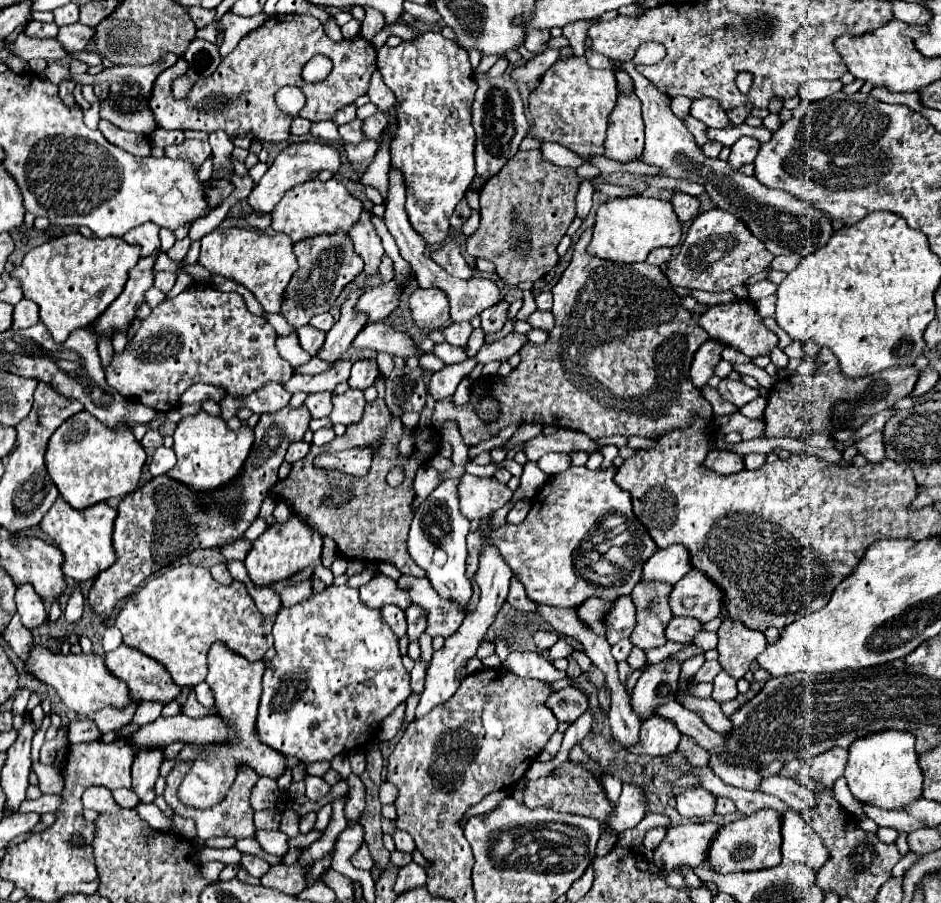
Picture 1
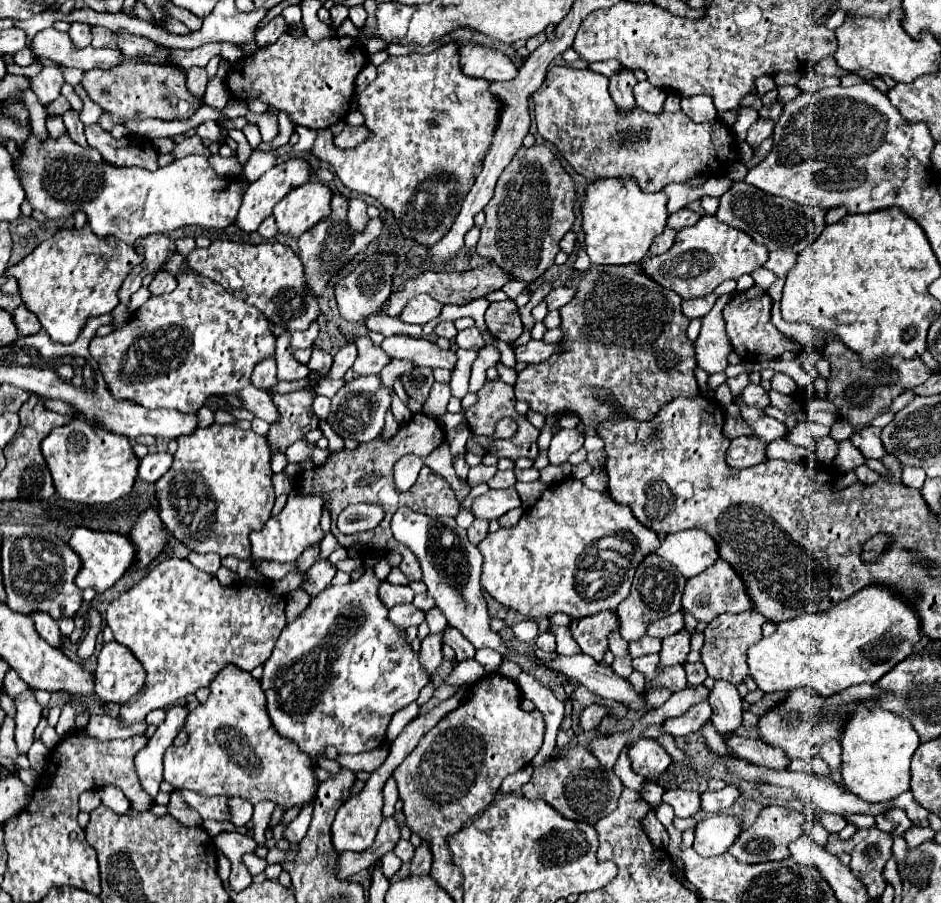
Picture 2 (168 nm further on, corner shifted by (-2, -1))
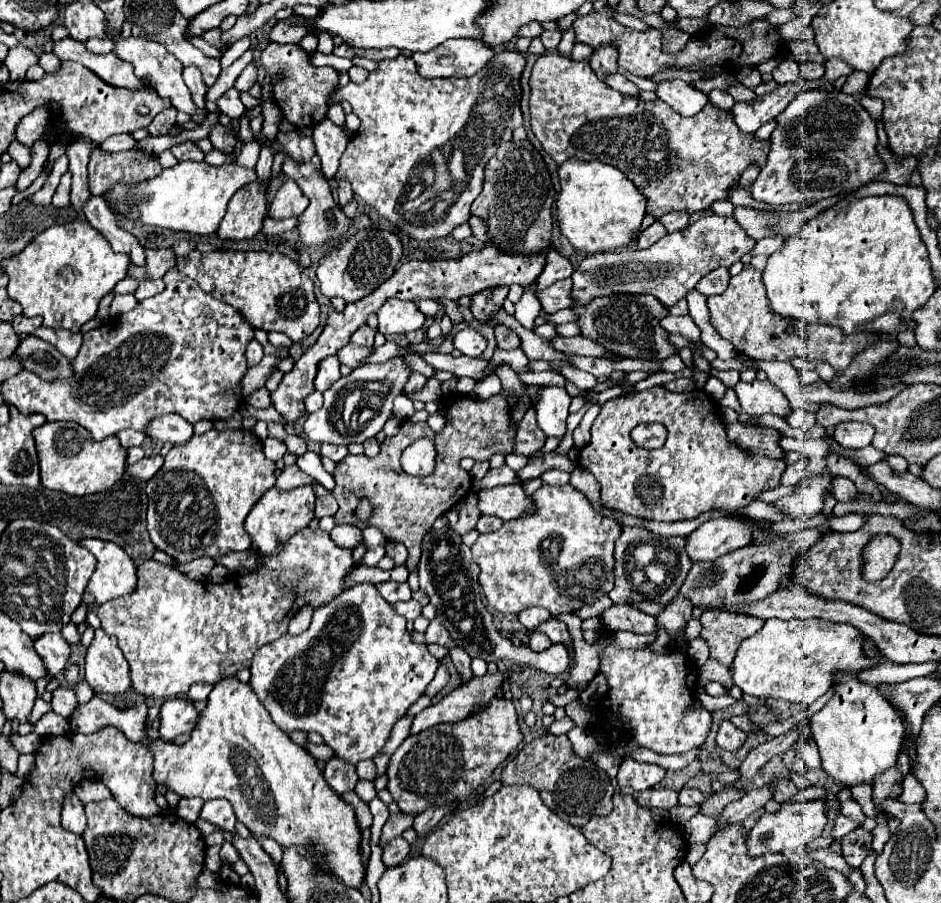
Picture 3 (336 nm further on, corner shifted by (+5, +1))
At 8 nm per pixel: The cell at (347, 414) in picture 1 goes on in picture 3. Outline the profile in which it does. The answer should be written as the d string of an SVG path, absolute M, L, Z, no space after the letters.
M401 357L389 359L387 363L353 369L347 377L337 379L337 383L333 383L333 387L323 393L323 407L307 417L305 435L311 441L333 445L363 443L365 439L375 437L383 429L385 421L391 417L393 399L403 393L403 385L409 373L411 371L403 365Z

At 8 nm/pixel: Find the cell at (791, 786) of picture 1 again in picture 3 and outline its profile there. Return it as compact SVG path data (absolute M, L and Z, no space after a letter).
M837 815L837 819L833 821L831 835L833 835L835 839L841 839L841 837L845 837L847 833L851 833L855 827L857 827L857 823L855 823L855 821L851 821L851 819L849 819L849 817L845 817L845 815Z

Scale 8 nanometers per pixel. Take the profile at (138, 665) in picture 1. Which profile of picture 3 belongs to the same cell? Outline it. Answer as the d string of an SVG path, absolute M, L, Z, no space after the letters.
M95 629L93 643L85 657L85 681L91 685L95 695L121 695L131 687L129 663L117 647L117 639L107 635L103 629Z

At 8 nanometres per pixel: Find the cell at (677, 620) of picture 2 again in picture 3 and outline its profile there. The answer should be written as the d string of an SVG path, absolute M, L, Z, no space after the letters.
M613 605L601 617L611 631L631 631L631 633L651 635L657 633L659 629L657 619L653 615L647 615L633 605Z

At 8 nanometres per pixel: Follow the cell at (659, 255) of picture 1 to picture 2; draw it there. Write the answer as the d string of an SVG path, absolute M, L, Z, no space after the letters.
M666 227L666 229L654 239L654 243L650 245L650 255L660 255L660 253L668 251L668 249L672 247L672 243L674 243L674 237L676 237L676 231L672 231L672 229Z

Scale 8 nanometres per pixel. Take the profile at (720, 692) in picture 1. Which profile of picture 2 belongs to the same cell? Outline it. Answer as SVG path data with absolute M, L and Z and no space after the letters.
M716 681L714 689L710 691L710 705L712 705L712 725L720 735L736 733L742 723L742 699L734 685L728 681Z

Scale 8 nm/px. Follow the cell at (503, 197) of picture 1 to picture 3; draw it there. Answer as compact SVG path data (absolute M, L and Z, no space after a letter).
M527 139L507 141L507 143L501 143L497 153L485 165L483 191L473 201L471 213L487 223L489 243L495 245L499 251L509 251L511 255L537 255L537 251L547 251L551 247L551 233L553 233L551 205L553 201L555 201L555 187L551 183L551 175L539 151Z

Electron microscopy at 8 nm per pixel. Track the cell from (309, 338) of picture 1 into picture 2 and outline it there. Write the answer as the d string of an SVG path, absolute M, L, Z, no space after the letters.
M312 349L312 359L308 363L308 369L312 373L318 373L318 377L328 377L328 371L332 367L332 355L320 349Z

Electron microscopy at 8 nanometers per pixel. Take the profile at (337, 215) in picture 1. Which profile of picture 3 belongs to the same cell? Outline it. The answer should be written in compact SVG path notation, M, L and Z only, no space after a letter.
M289 179L275 193L275 197L269 205L269 217L273 217L273 219L297 217L307 209L307 205L309 205L309 199L305 199L305 195L297 187L297 183L293 183L293 179Z

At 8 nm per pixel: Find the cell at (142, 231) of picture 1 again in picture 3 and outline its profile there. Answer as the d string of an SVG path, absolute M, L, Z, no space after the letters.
M145 249L145 267L133 267L129 263L127 275L135 279L161 279L167 269L175 267L175 251L169 249Z

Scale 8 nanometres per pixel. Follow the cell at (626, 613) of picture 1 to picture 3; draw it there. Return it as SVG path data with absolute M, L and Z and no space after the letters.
M549 619L549 621L545 621L537 631L543 631L553 643L573 643L573 639L571 639L571 633L569 633L569 629L567 629L567 625L563 623L563 621L559 621L559 619Z

